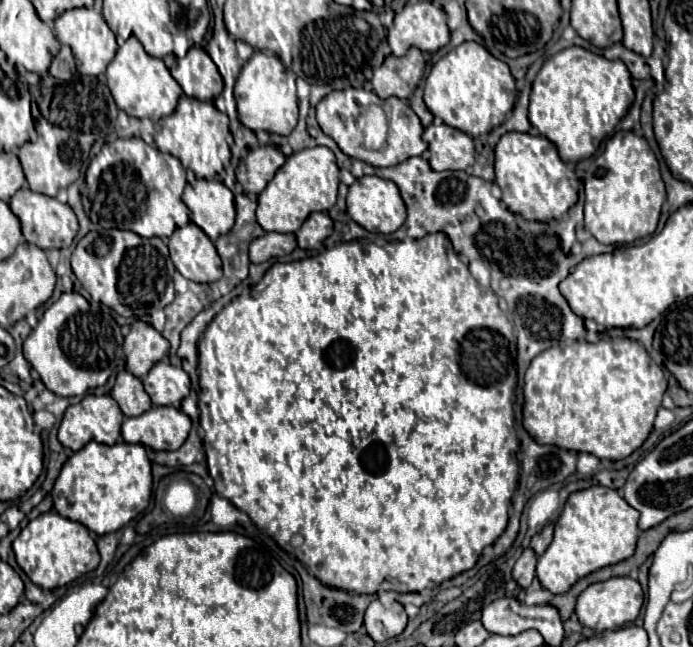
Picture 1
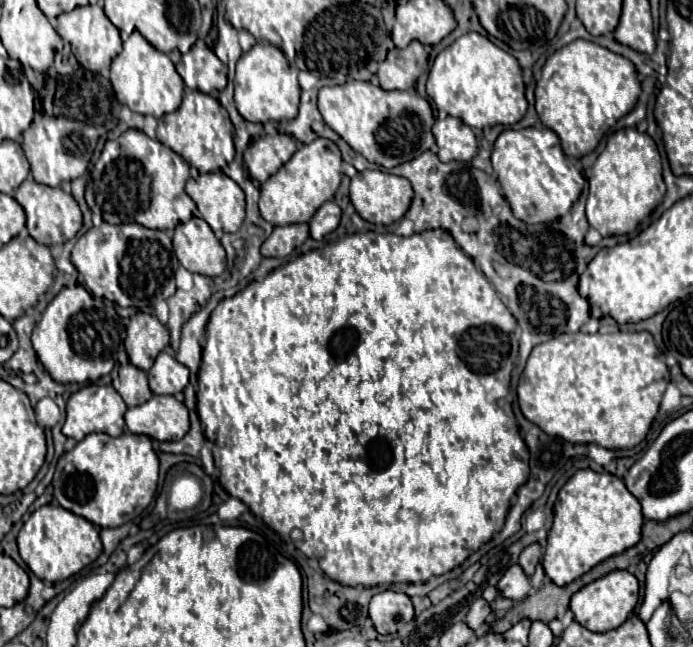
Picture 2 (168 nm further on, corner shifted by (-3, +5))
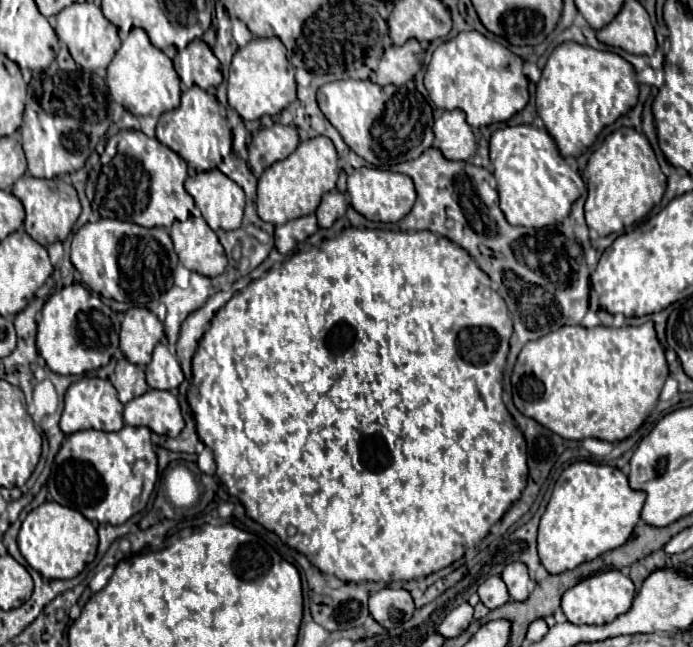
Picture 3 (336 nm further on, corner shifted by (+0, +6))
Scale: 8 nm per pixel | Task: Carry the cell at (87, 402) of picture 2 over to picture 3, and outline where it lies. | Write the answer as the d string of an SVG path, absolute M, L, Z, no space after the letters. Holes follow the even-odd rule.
M83 377L81 381L71 383L65 393L65 407L59 421L59 427L65 435L83 429L101 429L101 431L119 431L125 425L123 421L123 403L117 399L117 391L109 379Z

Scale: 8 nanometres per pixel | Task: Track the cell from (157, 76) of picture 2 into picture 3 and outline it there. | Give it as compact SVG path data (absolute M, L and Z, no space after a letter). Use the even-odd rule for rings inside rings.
M131 29L129 37L123 41L123 45L107 67L107 87L111 97L135 117L151 115L157 119L161 113L175 109L179 105L181 93L179 83L181 81L173 69L171 59L151 45L143 29Z

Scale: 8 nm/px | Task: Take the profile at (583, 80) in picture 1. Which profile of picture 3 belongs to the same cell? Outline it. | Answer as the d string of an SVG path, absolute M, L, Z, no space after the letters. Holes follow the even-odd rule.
M565 41L549 55L541 71L537 83L537 113L555 139L561 157L579 157L593 145L603 127L615 123L635 107L637 97L639 85L631 63L611 51L597 51L575 41Z

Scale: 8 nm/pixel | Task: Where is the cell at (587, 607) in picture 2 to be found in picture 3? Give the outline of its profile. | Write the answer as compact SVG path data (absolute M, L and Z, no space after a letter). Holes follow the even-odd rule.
M613 569L613 571L603 571L593 577L587 577L587 579L579 581L575 587L567 589L561 599L561 609L567 617L567 621L571 621L575 625L583 625L583 623L605 625L631 609L633 595L635 595L635 587L633 587L631 579L625 577L621 571Z

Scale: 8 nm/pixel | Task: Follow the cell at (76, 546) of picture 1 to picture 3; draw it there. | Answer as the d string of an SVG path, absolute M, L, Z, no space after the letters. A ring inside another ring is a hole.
M45 501L25 517L17 543L25 561L45 579L73 579L95 559L97 531L79 511L55 501Z

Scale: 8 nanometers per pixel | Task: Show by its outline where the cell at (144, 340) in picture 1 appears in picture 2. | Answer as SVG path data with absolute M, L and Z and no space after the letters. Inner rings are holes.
M138 312L130 318L124 346L130 362L136 368L146 372L156 360L156 356L168 346L168 342L170 342L170 334L166 326L162 326L154 316Z

